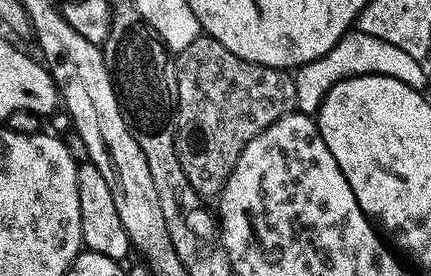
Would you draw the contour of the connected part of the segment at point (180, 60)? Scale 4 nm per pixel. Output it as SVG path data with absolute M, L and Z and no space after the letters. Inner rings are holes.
M201 37L190 45L190 49L179 52L174 59L176 80L178 81L178 105L176 106L176 148L182 161L182 169L186 169L186 177L190 185L205 201L219 200L224 194L224 186L234 173L242 153L246 153L246 145L254 141L270 125L274 125L284 115L293 114L297 110L296 80L288 71L279 71L266 65L258 65L250 61L242 61L242 57L234 57L226 45L207 37Z

